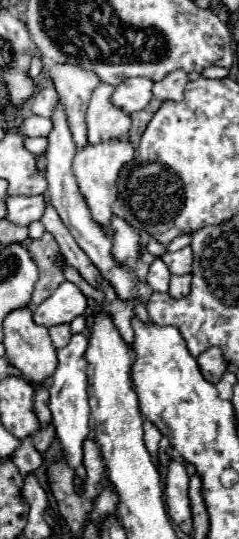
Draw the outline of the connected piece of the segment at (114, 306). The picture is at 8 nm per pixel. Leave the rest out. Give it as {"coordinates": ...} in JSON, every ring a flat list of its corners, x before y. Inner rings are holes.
{"coordinates":[[108,287,108,289,104,291,104,295,106,295,106,299,108,299,108,301,104,303,106,313,112,315,114,325,118,327,122,339,130,345,130,343,132,343,132,335,134,335,134,331,132,331,132,327,130,327,130,321,132,321,132,317,134,317,134,305,138,305,138,303,142,303,142,301,140,301,140,299,122,301,122,299,116,297,116,293,114,293,112,287]]}

